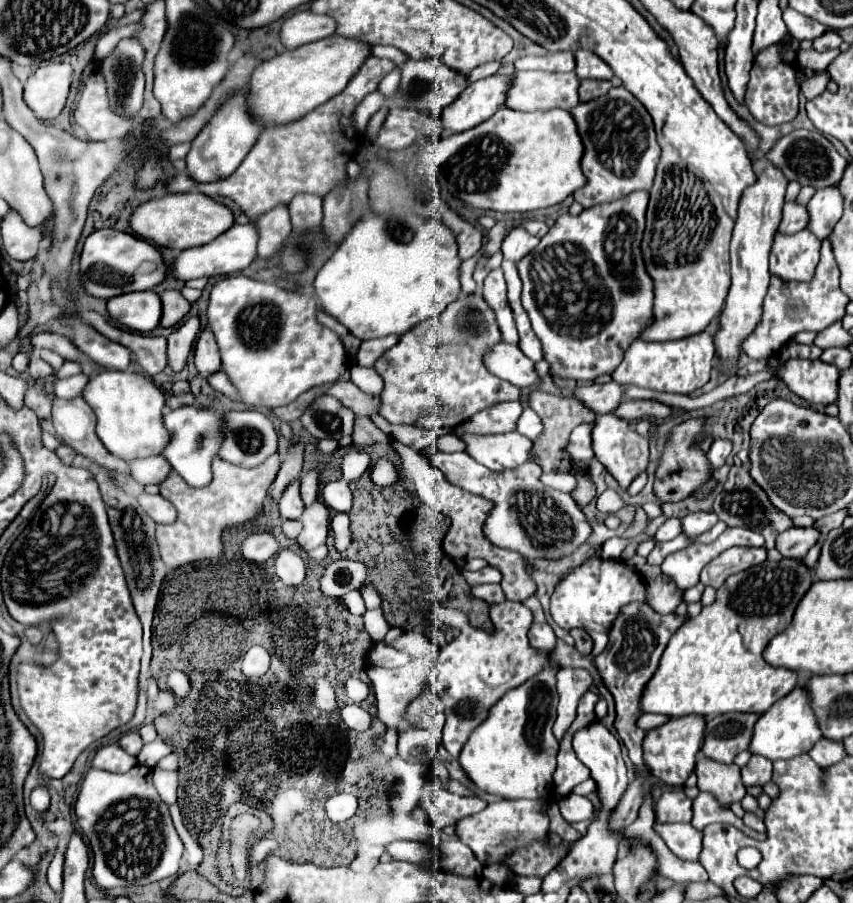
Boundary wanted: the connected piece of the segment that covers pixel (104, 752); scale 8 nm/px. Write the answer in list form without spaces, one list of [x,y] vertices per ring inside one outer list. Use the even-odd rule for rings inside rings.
[[[107,745],[101,747],[93,757],[93,767],[111,771],[111,773],[125,773],[133,765],[137,765],[137,759],[129,753],[125,753],[119,745]]]

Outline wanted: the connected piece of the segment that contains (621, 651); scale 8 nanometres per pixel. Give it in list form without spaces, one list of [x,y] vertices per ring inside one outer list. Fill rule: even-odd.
[[[633,601],[629,605],[625,605],[617,619],[613,621],[613,627],[609,629],[609,647],[605,647],[605,651],[601,655],[597,655],[593,659],[593,665],[597,667],[605,687],[609,689],[609,693],[615,699],[615,729],[623,741],[623,745],[629,751],[631,761],[637,767],[643,767],[643,749],[641,749],[641,741],[645,737],[645,731],[637,727],[637,717],[639,713],[639,697],[641,691],[645,687],[645,683],[651,679],[651,675],[655,673],[661,653],[667,647],[671,635],[687,621],[687,615],[677,615],[677,613],[669,613],[669,615],[661,615],[657,613],[651,605],[643,603],[643,601]]]

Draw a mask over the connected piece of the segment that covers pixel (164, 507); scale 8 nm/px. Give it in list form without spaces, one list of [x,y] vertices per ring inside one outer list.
[[[141,493],[137,499],[139,499],[141,507],[147,511],[147,515],[155,519],[155,523],[161,523],[161,525],[175,523],[175,519],[177,519],[175,507],[173,507],[167,499],[163,499],[161,495],[147,495],[147,493]]]

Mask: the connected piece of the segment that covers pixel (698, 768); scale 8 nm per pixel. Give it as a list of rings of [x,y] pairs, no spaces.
[[[699,757],[695,765],[695,775],[697,787],[701,791],[709,791],[725,809],[729,809],[733,803],[739,803],[747,793],[741,783],[741,773],[737,765],[723,765]]]

